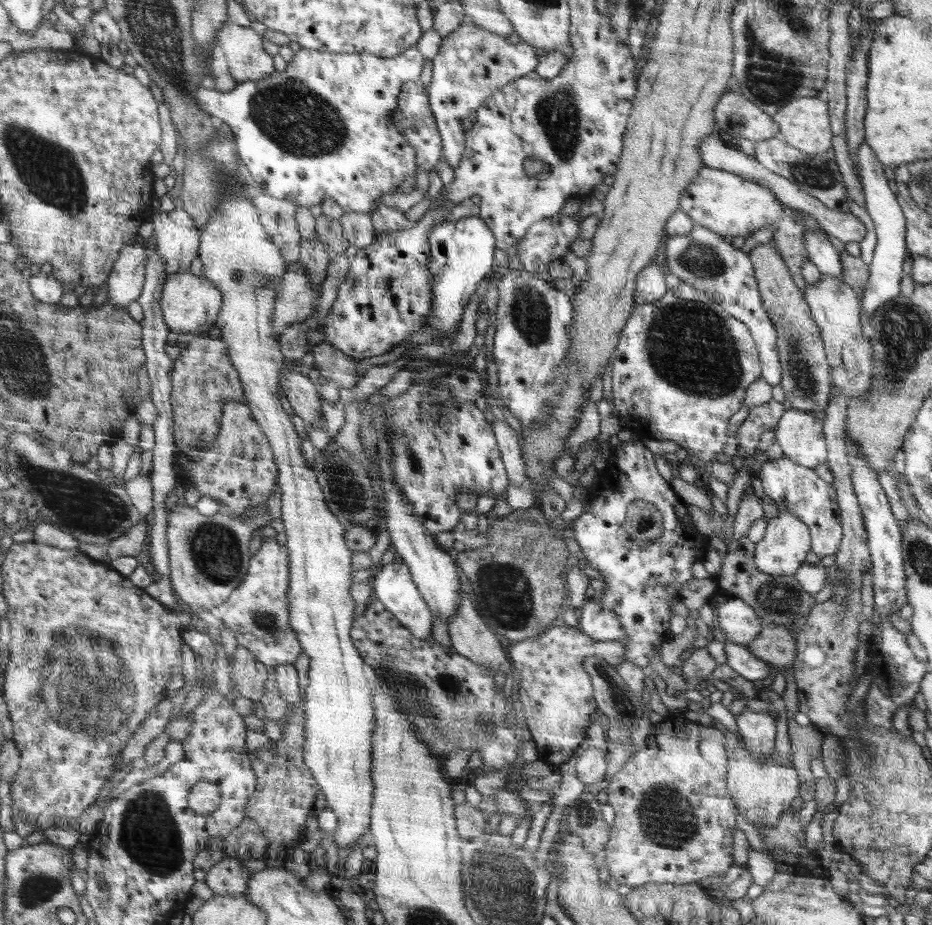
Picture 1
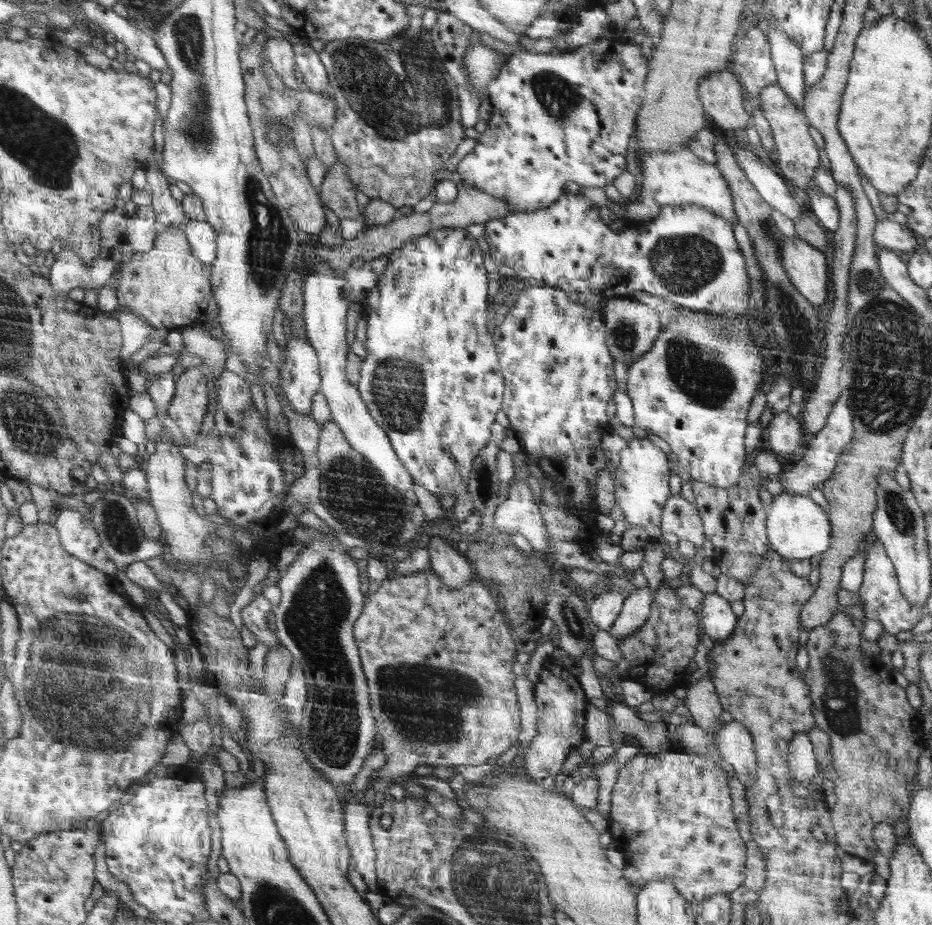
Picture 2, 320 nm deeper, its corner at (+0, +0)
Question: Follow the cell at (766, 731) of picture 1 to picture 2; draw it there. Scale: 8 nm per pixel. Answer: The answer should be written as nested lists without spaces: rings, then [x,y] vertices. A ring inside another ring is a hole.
[[[730,721],[717,734],[720,757],[732,765],[737,780],[745,788],[757,780],[756,742],[750,730],[741,722]]]

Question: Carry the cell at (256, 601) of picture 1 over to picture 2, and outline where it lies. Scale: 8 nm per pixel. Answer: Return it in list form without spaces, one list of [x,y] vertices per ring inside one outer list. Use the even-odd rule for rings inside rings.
[[[254,593],[253,598],[241,610],[244,627],[248,627],[248,630],[251,630],[252,634],[257,636],[257,642],[264,643],[267,648],[280,647],[281,643],[276,638],[276,635],[268,629],[268,623],[266,622],[271,611],[274,612],[274,608],[276,607],[262,594],[258,595]]]

